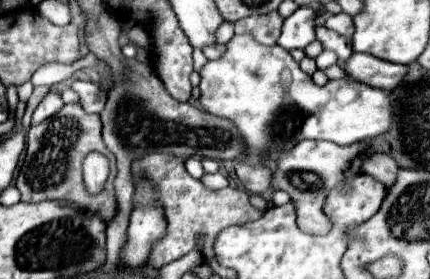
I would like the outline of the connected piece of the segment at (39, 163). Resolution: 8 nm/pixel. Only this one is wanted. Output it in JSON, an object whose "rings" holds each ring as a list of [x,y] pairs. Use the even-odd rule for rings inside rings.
{"rings":[[[78,103],[64,105],[54,117],[30,127],[28,131],[28,151],[20,175],[16,179],[16,187],[22,193],[22,201],[38,203],[46,199],[62,199],[78,203],[84,209],[96,211],[106,221],[116,213],[116,197],[113,182],[117,173],[114,155],[106,149],[102,141],[102,125],[100,115],[88,115]],[[90,151],[98,151],[110,161],[110,175],[104,189],[98,195],[86,193],[82,179],[82,161]]]}

